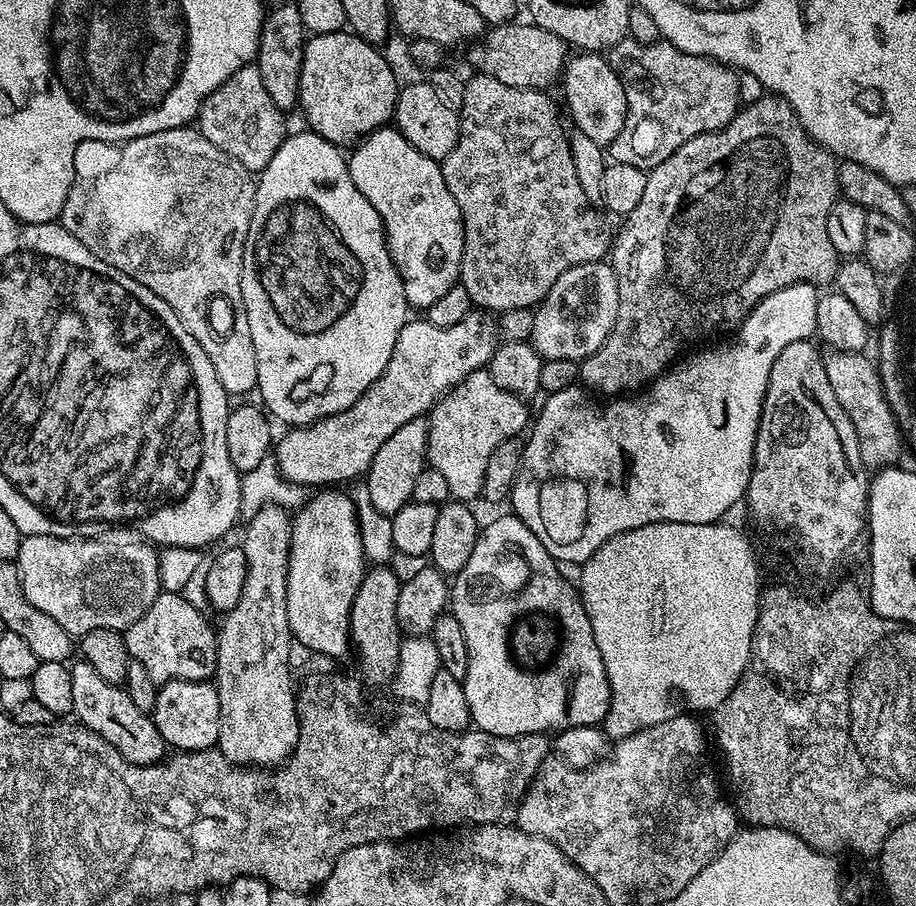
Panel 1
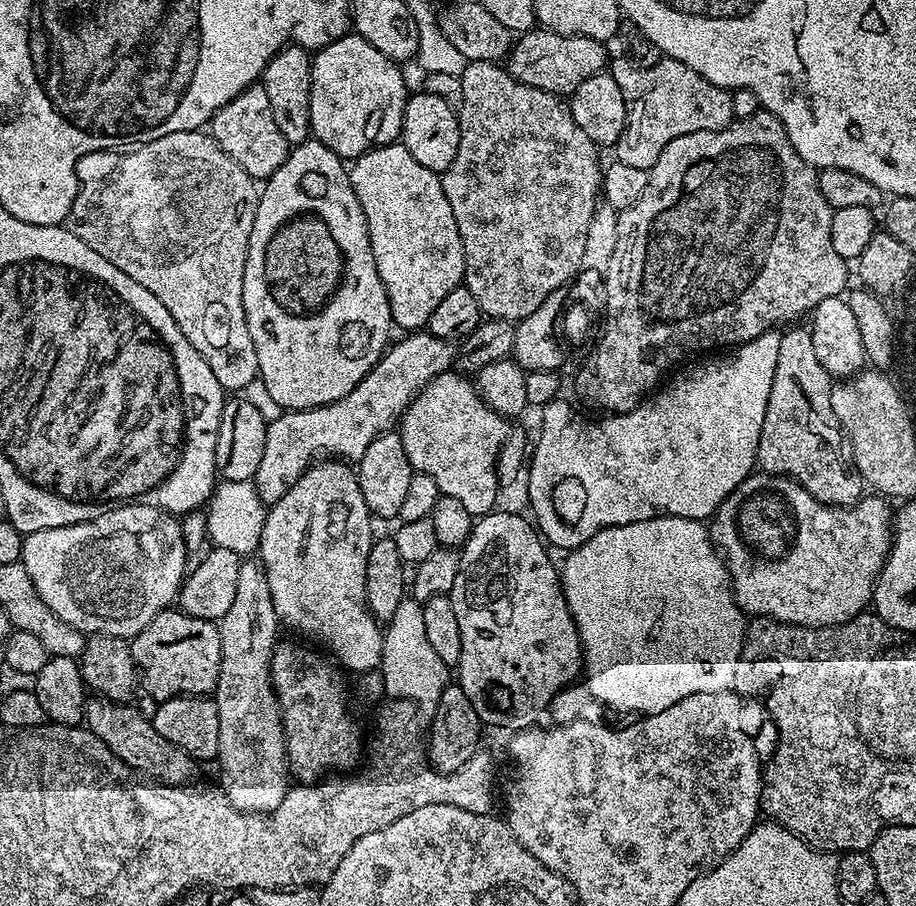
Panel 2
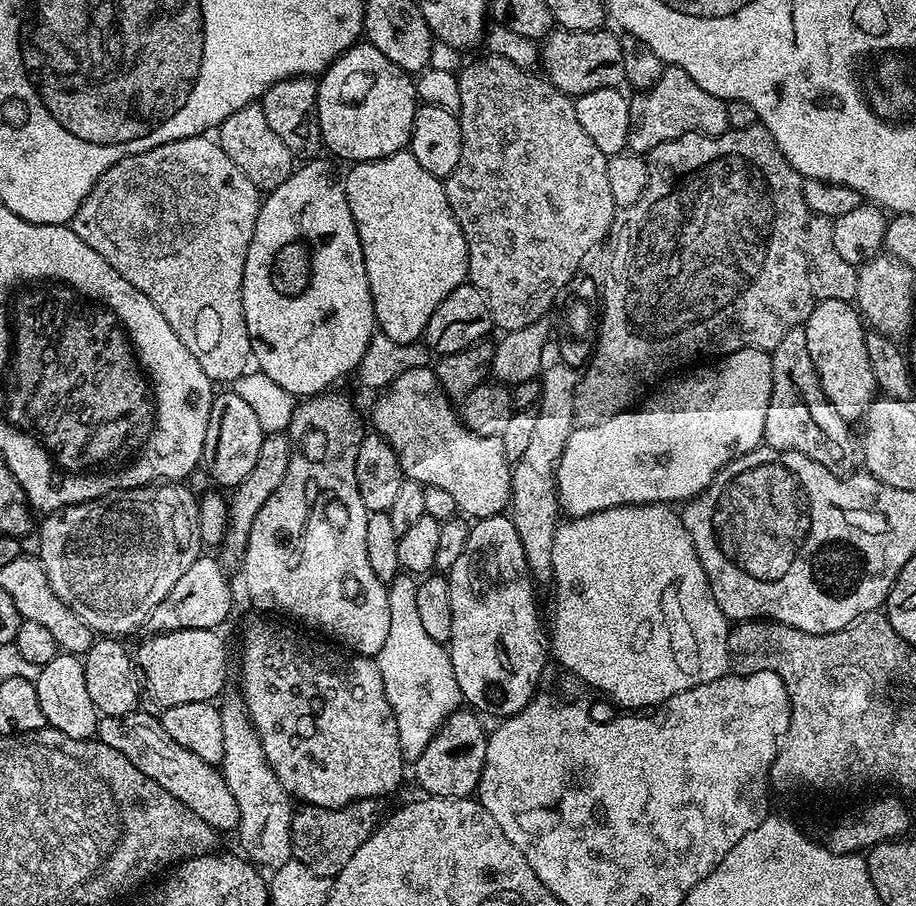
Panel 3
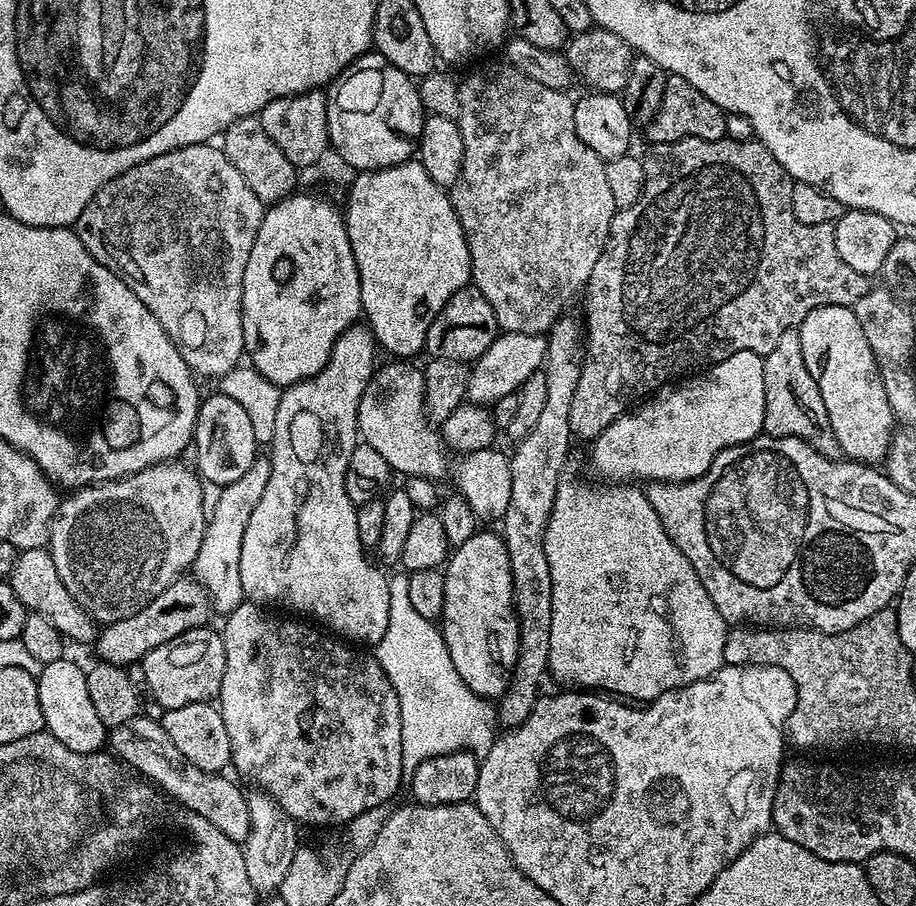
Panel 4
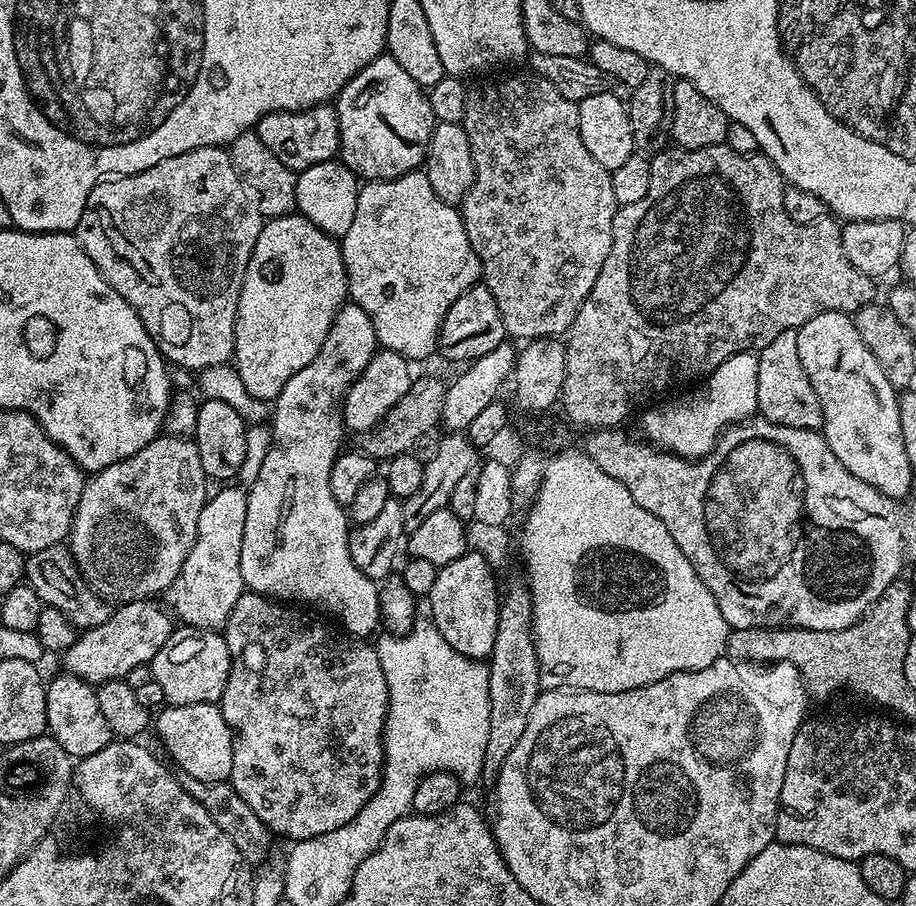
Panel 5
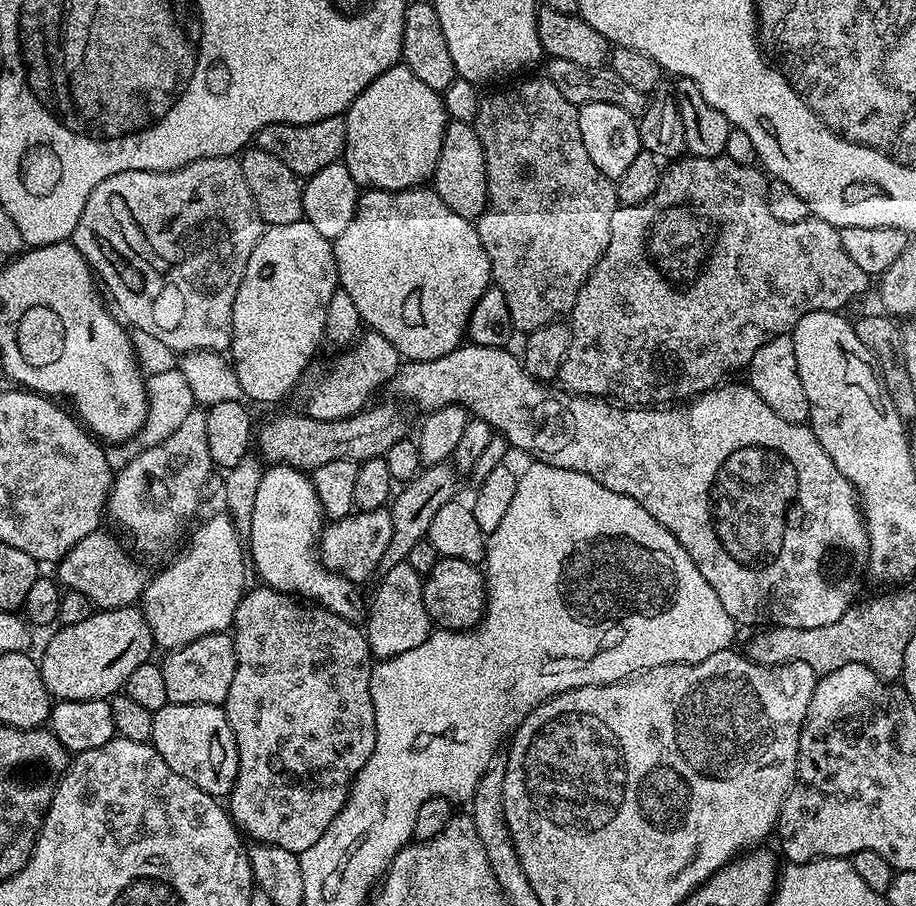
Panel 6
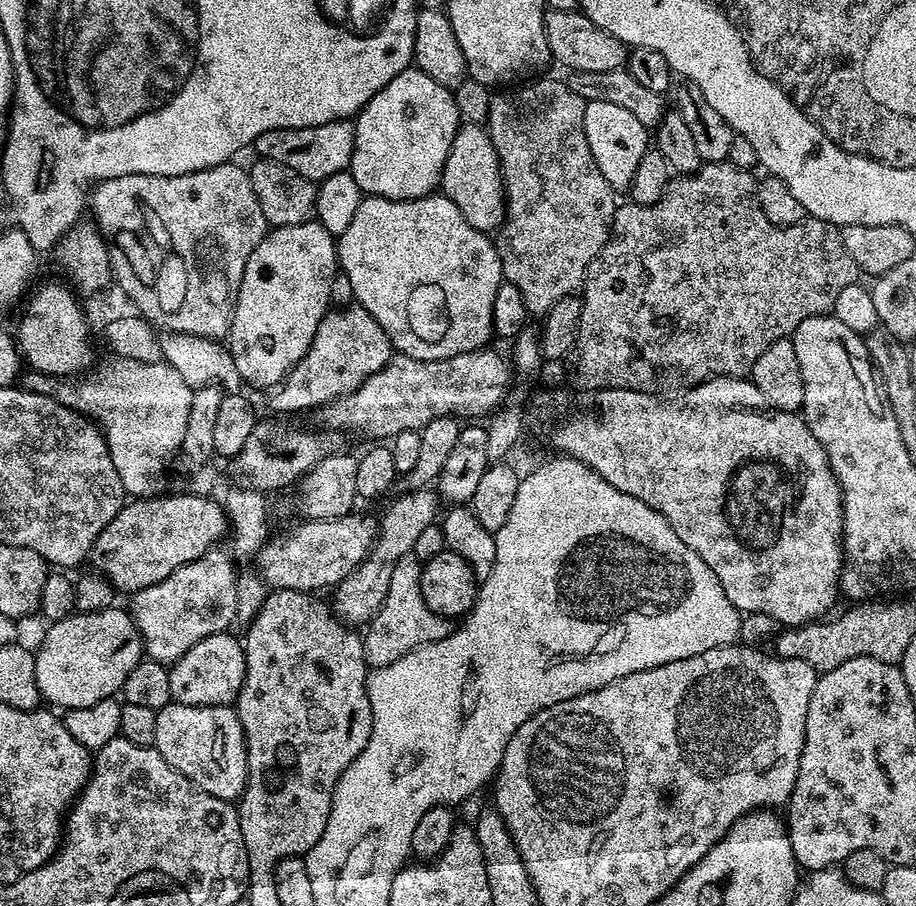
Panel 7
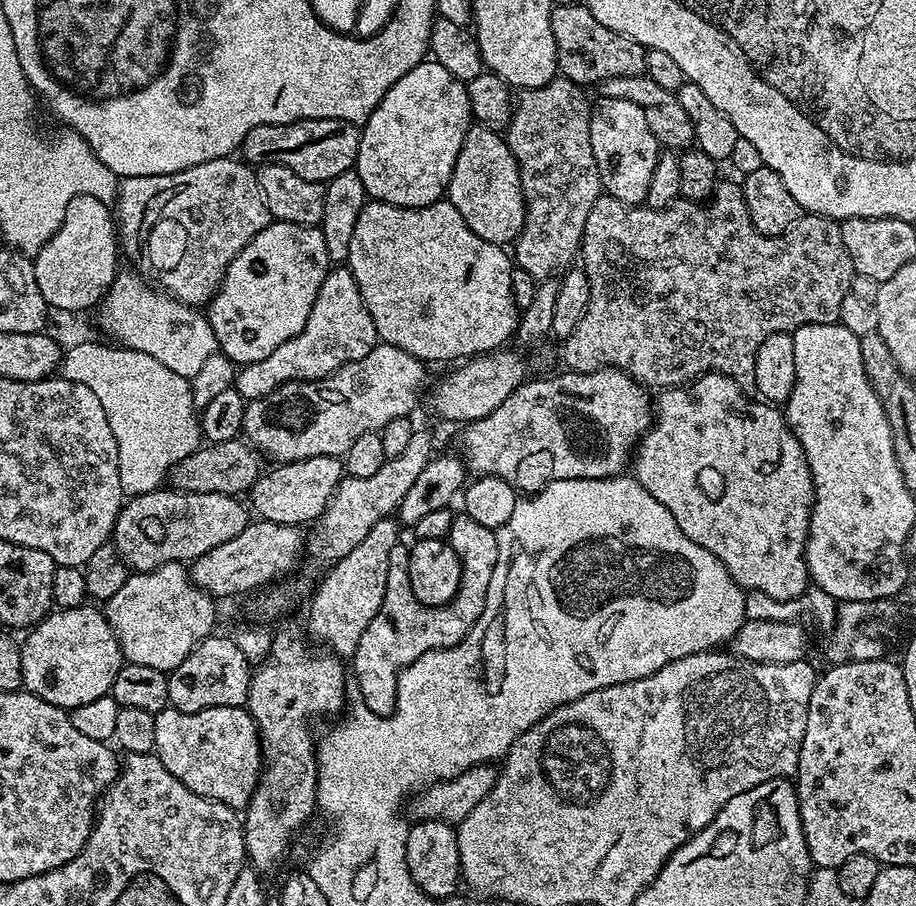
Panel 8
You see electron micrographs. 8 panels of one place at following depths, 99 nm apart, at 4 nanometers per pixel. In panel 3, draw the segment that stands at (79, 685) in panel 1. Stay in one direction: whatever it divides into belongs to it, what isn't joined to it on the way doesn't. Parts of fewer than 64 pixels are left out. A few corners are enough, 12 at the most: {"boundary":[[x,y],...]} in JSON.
{"boundary":[[139,710],[100,716],[98,739],[217,833],[238,802],[202,762]]}

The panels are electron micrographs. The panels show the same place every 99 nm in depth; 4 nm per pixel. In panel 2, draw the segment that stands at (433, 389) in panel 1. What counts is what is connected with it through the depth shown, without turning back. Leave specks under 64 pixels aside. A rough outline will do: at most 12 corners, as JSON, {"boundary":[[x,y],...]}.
{"boundary":[[404,334],[342,398],[268,421],[271,506],[317,458],[358,462],[458,352]]}

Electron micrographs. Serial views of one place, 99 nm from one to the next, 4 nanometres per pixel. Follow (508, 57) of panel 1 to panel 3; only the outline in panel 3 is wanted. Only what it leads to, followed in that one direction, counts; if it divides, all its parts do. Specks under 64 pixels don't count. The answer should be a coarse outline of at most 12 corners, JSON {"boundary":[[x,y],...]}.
{"boundary":[[553,31],[543,75],[573,98],[625,83],[615,31]]}

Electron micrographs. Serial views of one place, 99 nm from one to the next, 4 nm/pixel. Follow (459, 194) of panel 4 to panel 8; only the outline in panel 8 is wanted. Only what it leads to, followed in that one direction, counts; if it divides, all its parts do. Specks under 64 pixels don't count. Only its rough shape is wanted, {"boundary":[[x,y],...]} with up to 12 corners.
{"boundary":[[557,78],[507,117],[520,167],[517,269],[543,282],[581,251],[602,195],[592,104]]}

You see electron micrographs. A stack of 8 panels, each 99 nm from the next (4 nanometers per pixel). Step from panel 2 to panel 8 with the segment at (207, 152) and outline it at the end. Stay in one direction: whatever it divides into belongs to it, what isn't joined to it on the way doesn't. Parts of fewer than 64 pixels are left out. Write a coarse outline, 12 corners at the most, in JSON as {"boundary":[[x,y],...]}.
{"boundary":[[240,158],[127,177],[118,210],[160,214],[158,284],[211,301],[270,223]]}

